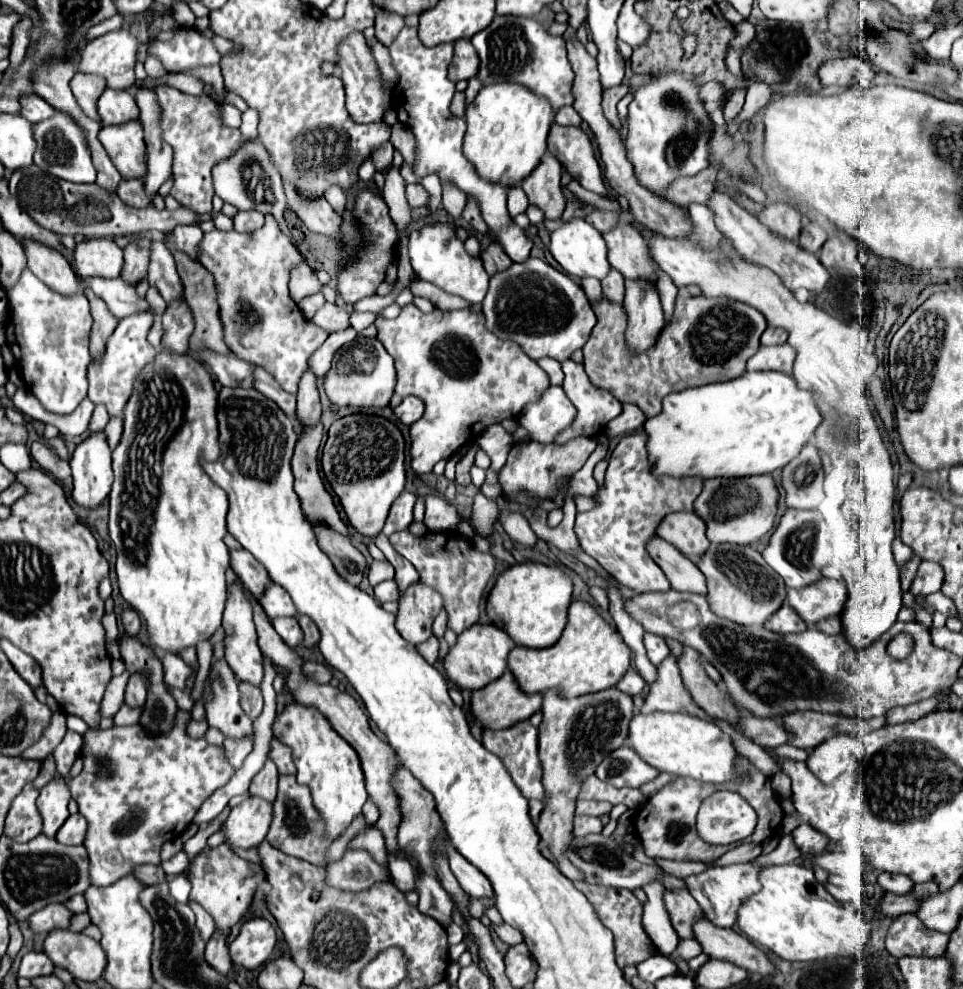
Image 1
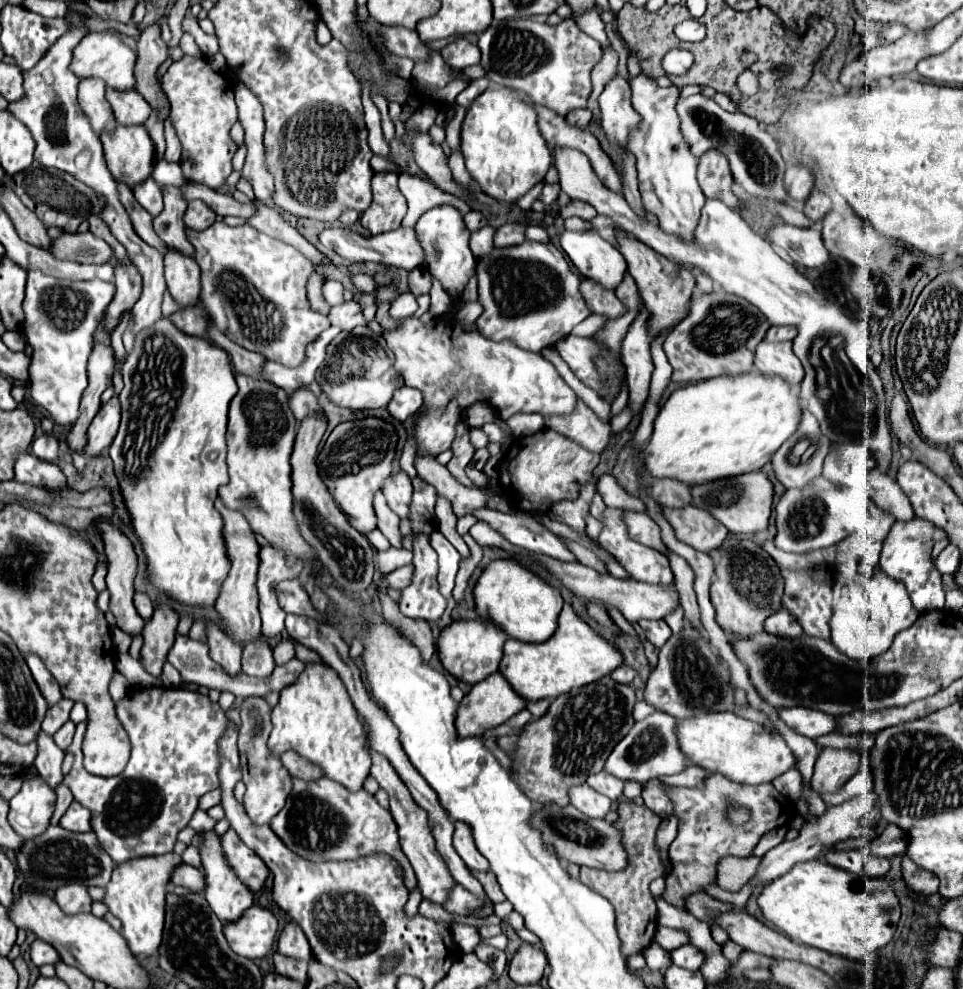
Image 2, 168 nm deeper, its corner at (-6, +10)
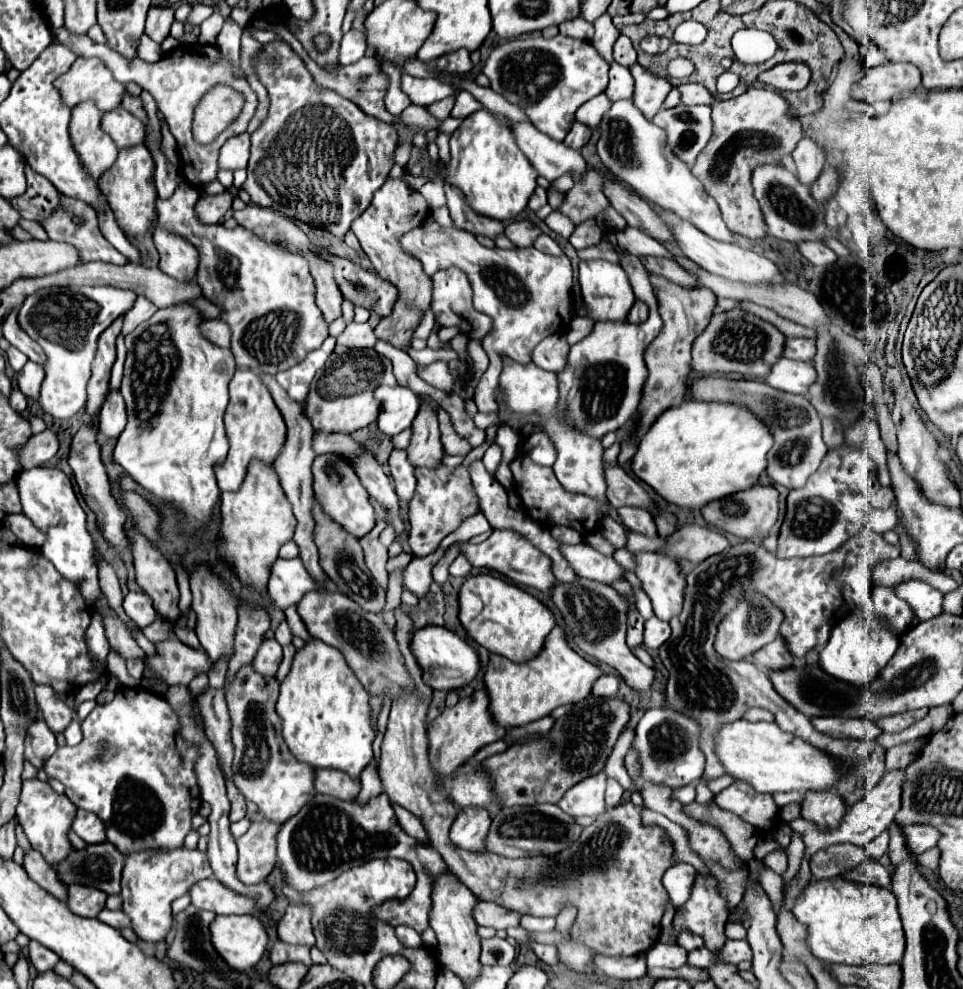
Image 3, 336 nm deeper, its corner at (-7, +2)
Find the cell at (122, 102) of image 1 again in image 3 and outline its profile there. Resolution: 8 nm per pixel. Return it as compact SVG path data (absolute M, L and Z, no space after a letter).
M123 106L103 114L103 130L109 132L117 148L135 146L145 140L145 124Z

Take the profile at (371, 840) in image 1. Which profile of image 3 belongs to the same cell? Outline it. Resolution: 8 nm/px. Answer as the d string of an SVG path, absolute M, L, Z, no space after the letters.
M385 792L369 798L367 804L315 794L313 800L309 800L293 818L289 818L277 834L277 858L281 862L285 880L295 890L311 890L323 886L351 866L359 866L371 858L387 856L407 860L417 874L417 884L409 898L385 902L385 906L377 910L377 916L385 918L385 922L391 926L413 926L421 934L429 926L429 886L433 878L441 874L441 870L447 870L447 866L441 862L441 856L431 850L431 846L417 846L417 840L399 826Z

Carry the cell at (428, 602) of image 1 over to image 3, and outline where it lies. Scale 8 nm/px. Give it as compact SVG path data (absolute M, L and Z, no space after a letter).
M439 464L435 470L417 468L415 476L417 476L417 490L413 500L409 502L409 524L411 524L409 546L413 550L413 556L423 558L433 554L439 542L447 534L459 528L463 518L477 512L477 500L475 500L471 478L467 472L449 470L443 464Z

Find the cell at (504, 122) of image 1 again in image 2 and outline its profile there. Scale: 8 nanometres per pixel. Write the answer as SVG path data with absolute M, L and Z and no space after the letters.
M500 86L482 92L468 108L460 130L460 150L466 160L466 170L478 188L504 204L516 202L536 182L542 182L552 166L552 154L540 136L530 100L516 90Z

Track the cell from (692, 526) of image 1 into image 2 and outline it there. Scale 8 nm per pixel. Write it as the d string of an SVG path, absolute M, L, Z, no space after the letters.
M686 506L680 510L680 542L692 546L700 552L712 552L722 546L728 530L716 518L708 516L706 510L696 506Z

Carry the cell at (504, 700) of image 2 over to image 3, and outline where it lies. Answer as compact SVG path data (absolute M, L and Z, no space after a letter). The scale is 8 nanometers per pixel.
M487 690L473 692L471 696L461 698L457 702L457 706L445 708L443 714L427 730L429 760L433 764L433 770L437 770L437 774L451 774L453 770L457 770L457 766L471 760L479 748L483 748L491 742L503 740L505 734L507 734L507 730L493 720L493 714L489 710Z

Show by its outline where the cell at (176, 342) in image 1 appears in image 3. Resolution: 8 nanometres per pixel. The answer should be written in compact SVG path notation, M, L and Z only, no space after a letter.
M165 230L153 232L155 248L159 250L159 270L177 282L191 282L197 276L197 250L189 246L177 234L165 234Z

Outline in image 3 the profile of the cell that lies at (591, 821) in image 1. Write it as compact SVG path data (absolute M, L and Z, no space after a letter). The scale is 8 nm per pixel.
M601 772L585 782L579 782L579 786L573 786L559 804L561 810L571 816L597 818L605 812L605 774Z

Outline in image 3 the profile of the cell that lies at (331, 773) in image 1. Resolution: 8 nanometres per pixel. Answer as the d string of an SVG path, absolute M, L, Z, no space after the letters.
M321 640L307 642L305 648L295 654L291 672L281 684L277 714L281 716L283 740L289 752L299 762L305 762L313 768L343 770L355 780L359 780L361 772L371 764L375 730L371 726L371 716L369 716L369 694L365 692L361 682L355 678L355 674L349 670L343 654L339 654L339 650L333 650L331 646L325 646Z

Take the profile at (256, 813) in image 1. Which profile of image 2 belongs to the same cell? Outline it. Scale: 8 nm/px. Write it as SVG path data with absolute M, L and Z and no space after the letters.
M252 696L244 698L240 704L240 732L238 732L238 752L242 766L242 782L246 784L244 806L254 824L268 824L282 808L292 792L292 776L284 770L278 756L272 756L268 750L268 736L272 730L270 722L270 706L266 698Z

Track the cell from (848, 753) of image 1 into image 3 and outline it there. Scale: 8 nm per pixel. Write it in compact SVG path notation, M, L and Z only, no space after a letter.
M809 790L805 792L805 800L801 804L803 818L813 818L813 822L821 822L821 826L833 826L833 822L841 820L847 806L837 792L831 790Z

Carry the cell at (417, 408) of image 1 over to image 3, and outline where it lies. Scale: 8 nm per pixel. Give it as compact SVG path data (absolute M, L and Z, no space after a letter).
M379 386L377 400L381 402L381 414L377 418L377 426L387 436L395 436L413 424L413 418L419 412L421 400L409 388L397 386Z

